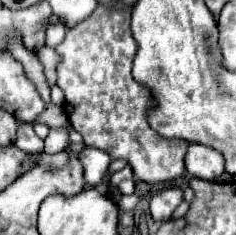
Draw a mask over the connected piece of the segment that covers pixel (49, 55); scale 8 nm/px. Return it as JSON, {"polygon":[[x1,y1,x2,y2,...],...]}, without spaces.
{"polygon":[[44,47,44,49,40,49,40,51,38,51,38,57,40,57,40,61,44,63,44,71,46,71,46,73,56,71,56,65,58,65,58,55,56,55,56,51,54,51,54,49]]}

